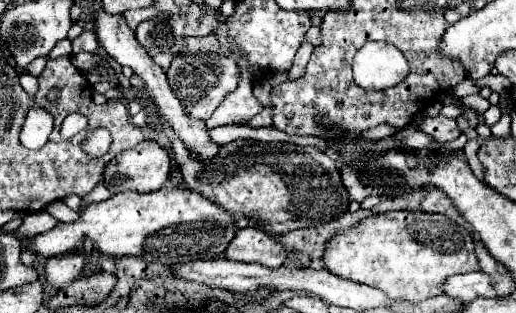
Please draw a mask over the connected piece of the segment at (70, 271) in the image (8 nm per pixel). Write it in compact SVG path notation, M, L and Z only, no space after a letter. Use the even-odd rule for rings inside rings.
M67 254L65 258L49 258L45 262L45 278L51 286L61 288L67 282L73 282L85 264L83 254Z

